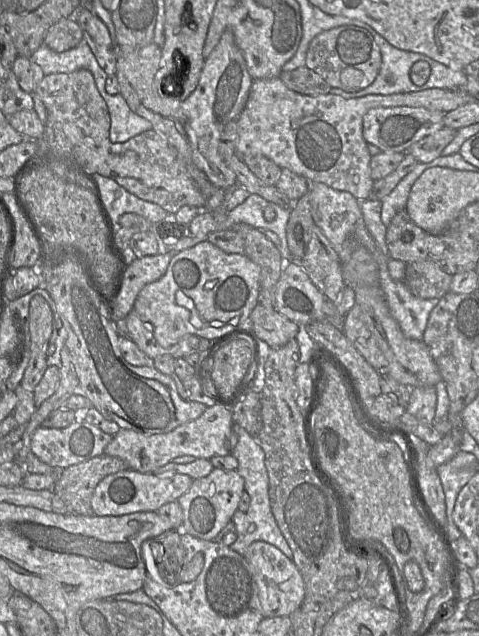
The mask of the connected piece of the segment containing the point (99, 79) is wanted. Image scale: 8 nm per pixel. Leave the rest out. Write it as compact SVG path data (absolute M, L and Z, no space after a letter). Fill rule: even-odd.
M84 40L76 47L63 52L55 52L43 43L30 57L30 61L38 64L45 75L73 73L86 69L93 74L101 95L106 88L108 75L100 67L90 46Z

